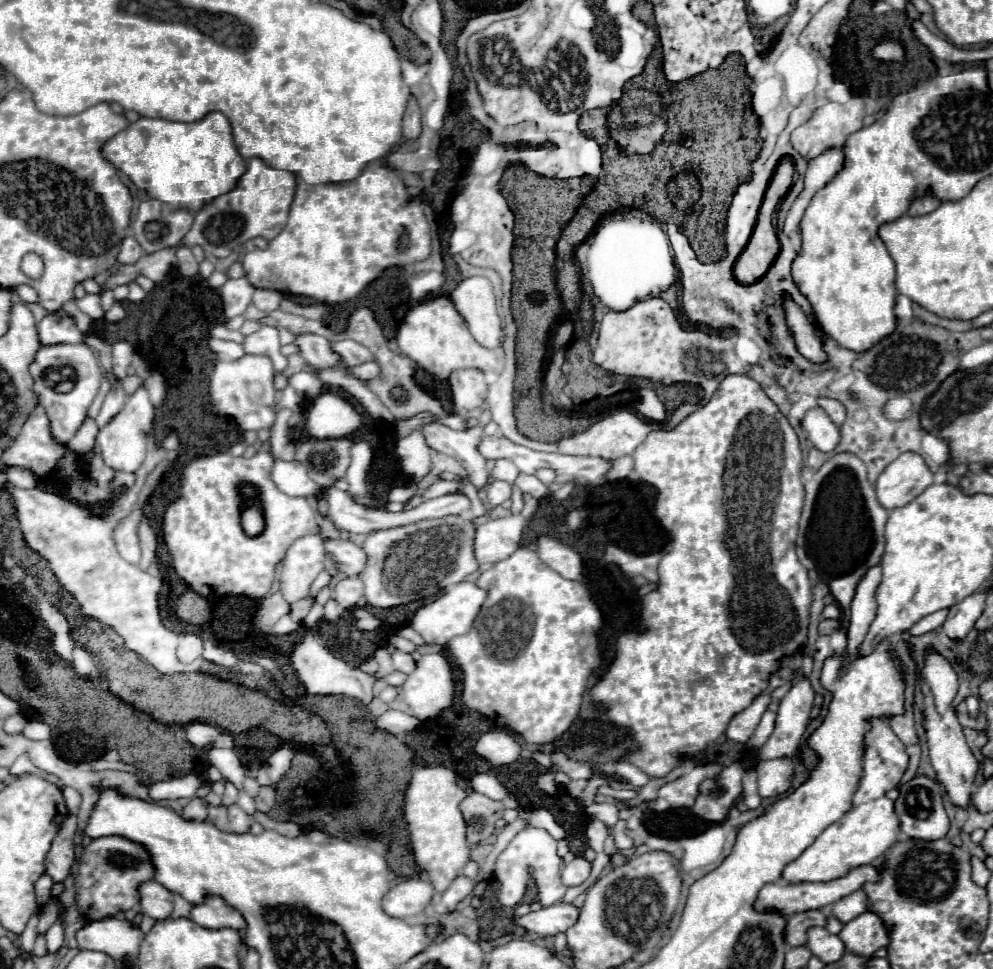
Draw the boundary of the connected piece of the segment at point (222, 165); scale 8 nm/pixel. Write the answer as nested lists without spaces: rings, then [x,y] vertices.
[[[212,112],[192,124],[140,118],[104,144],[104,156],[138,188],[148,188],[150,198],[192,212],[236,188],[240,176],[246,172],[246,160],[238,154],[232,126],[220,112]]]

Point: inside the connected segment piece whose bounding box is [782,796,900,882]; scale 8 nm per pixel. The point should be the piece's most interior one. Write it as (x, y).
(867, 832)

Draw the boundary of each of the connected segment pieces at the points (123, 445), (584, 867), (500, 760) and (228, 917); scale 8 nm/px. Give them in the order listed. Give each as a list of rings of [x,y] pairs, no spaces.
[[[140,386],[134,394],[128,396],[124,408],[96,436],[96,446],[100,448],[104,462],[114,470],[136,472],[146,456],[148,434],[152,432],[152,426],[154,426],[152,422],[154,422],[154,406],[148,398],[148,390]]]
[[[582,856],[574,858],[570,864],[566,864],[562,868],[562,884],[568,888],[580,886],[590,876],[590,868],[592,868],[592,864],[586,858],[582,858]]]
[[[488,730],[484,734],[480,734],[480,738],[474,744],[476,754],[480,754],[482,758],[486,758],[492,764],[512,764],[520,758],[520,744],[514,740],[512,734],[504,732],[504,730]]]
[[[208,896],[204,904],[198,904],[192,908],[192,920],[204,928],[220,930],[220,928],[232,928],[232,930],[244,930],[246,920],[236,908],[228,908],[220,898]]]

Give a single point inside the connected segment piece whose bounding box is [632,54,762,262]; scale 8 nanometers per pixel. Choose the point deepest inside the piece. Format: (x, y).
(723, 141)

